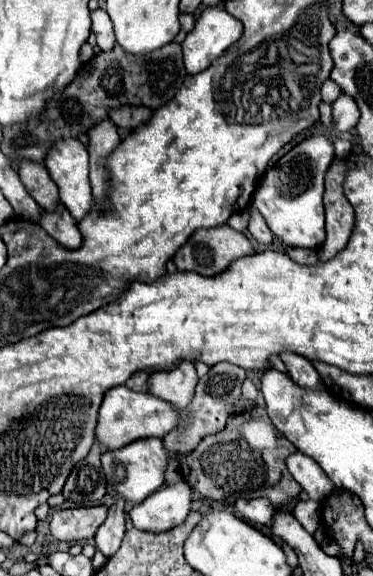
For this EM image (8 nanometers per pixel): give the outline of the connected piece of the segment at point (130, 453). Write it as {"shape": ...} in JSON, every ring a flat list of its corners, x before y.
{"shape":[[138,439,136,443,102,453,102,471,106,481,130,503,142,503,148,495,162,487,166,483,166,467,168,453,162,445,162,439]]}

